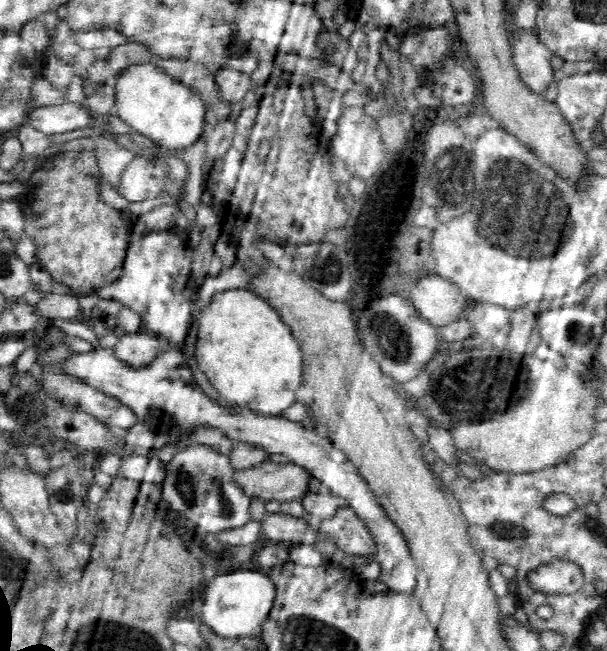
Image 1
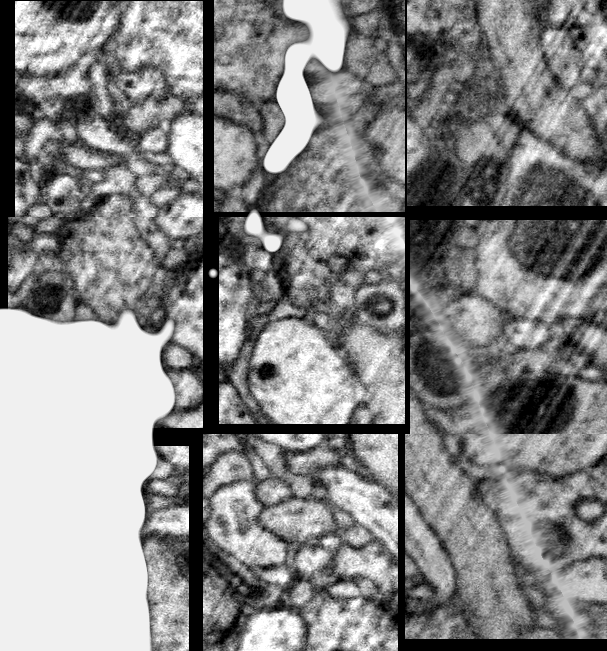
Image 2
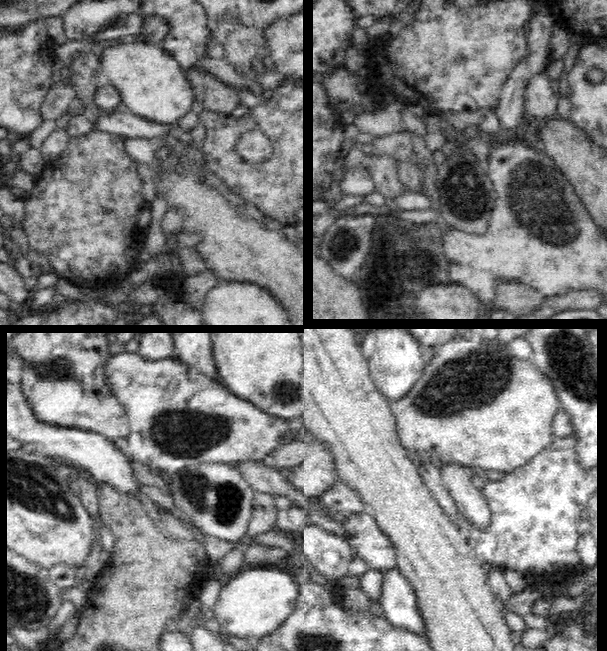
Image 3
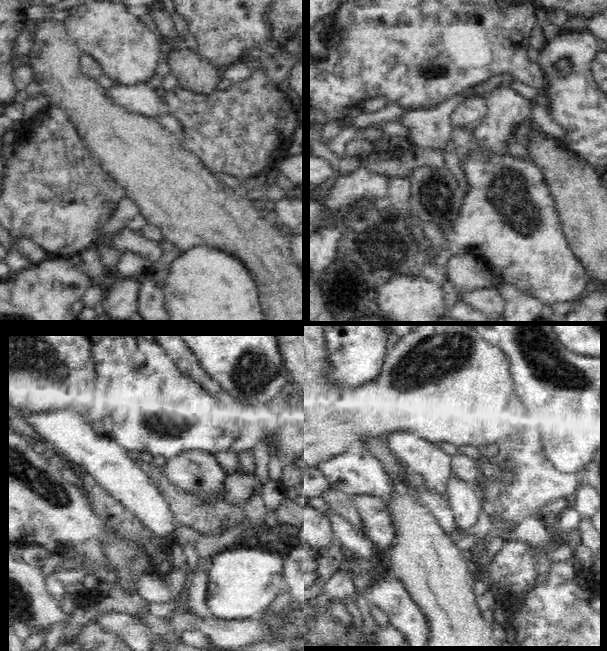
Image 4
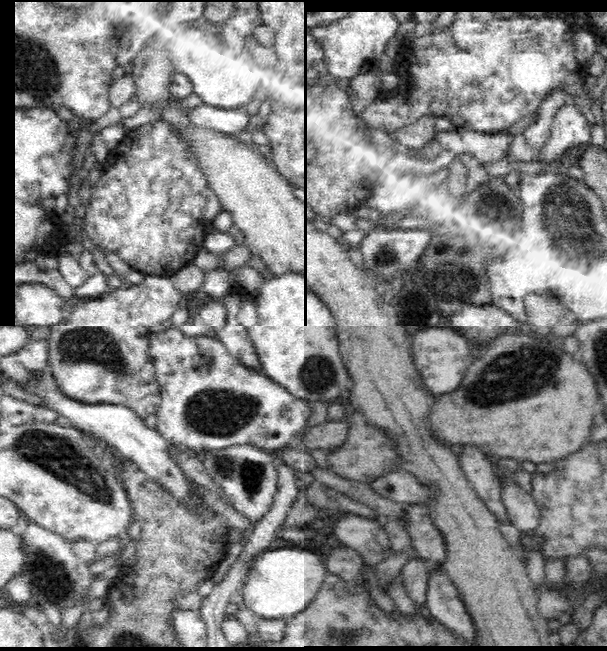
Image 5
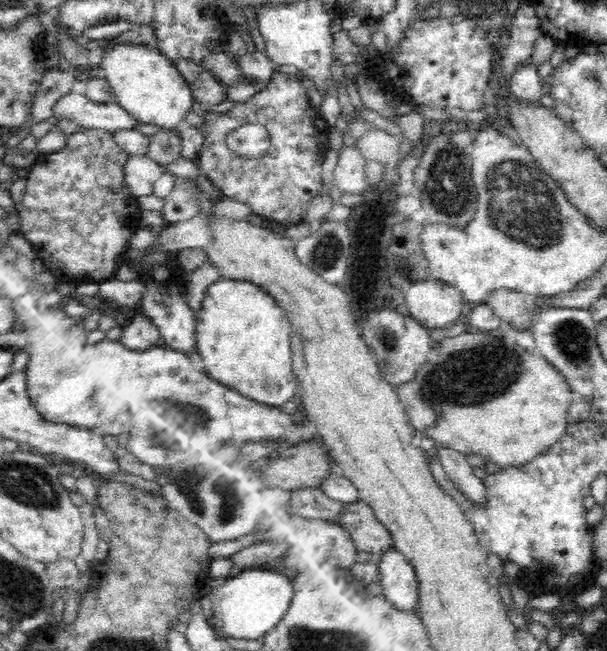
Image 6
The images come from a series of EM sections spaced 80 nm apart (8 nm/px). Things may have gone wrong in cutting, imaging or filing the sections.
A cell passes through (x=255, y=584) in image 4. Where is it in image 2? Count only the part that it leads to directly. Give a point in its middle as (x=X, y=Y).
(x=268, y=648)

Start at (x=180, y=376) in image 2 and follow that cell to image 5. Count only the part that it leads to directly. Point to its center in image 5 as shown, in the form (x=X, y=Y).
(x=210, y=325)

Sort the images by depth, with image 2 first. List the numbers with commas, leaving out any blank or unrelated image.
2, 1, 6, 3, 5, 4

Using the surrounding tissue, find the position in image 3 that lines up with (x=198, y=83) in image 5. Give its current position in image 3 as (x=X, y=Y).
(x=131, y=92)

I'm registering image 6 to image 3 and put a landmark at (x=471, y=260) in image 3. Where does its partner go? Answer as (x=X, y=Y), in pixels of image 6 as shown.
(x=456, y=261)

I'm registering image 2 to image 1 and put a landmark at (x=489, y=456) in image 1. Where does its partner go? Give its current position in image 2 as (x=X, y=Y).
(x=525, y=461)

